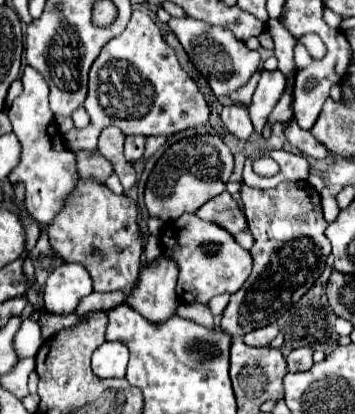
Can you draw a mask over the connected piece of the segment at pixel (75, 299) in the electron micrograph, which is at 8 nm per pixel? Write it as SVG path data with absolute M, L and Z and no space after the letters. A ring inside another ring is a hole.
M62 264L46 282L44 306L52 314L72 314L78 302L92 292L92 280L84 266Z

